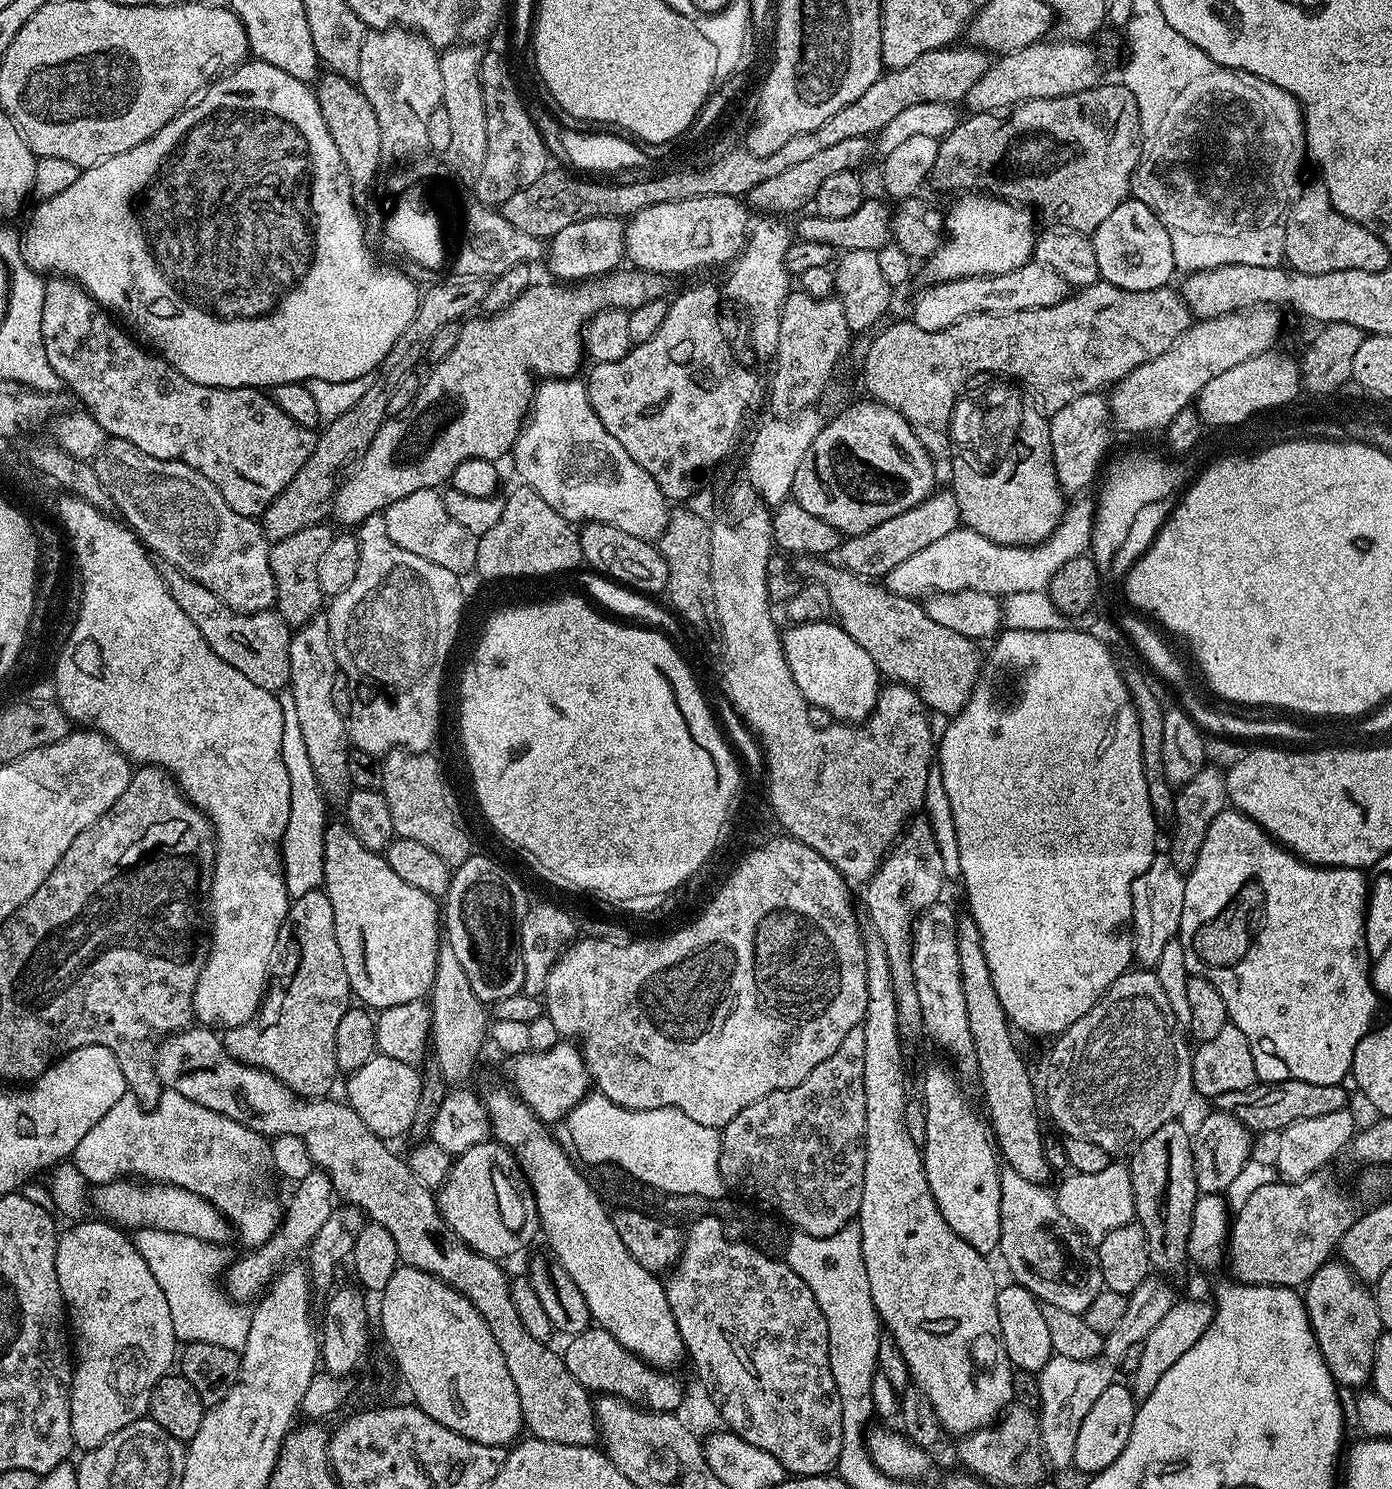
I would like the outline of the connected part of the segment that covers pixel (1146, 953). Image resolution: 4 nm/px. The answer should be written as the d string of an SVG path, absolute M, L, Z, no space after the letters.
M1157 854L1154 862L1146 866L1146 874L1142 874L1132 883L1132 919L1130 927L1132 930L1132 951L1134 960L1141 969L1155 969L1158 958L1166 942L1177 939L1180 923L1182 922L1182 902L1184 901L1185 875L1174 866L1174 862L1166 854Z

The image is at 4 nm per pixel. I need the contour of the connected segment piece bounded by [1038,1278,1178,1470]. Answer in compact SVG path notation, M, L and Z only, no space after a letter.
M1149 1278L1128 1296L1126 1314L1122 1314L1118 1326L1114 1326L1114 1330L1110 1330L1110 1334L1104 1337L1104 1351L1095 1360L1062 1358L1054 1354L1038 1374L1040 1451L1044 1453L1049 1469L1072 1468L1074 1441L1078 1439L1078 1429L1082 1426L1086 1413L1090 1411L1090 1406L1094 1406L1095 1400L1102 1395L1102 1390L1106 1390L1106 1386L1117 1379L1118 1365L1124 1359L1126 1350L1131 1345L1143 1342L1150 1330L1157 1326L1178 1300L1177 1294L1172 1293L1168 1284L1171 1283L1164 1278Z

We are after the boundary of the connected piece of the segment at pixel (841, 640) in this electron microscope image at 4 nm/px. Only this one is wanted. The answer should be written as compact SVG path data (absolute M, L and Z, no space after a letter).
M819 620L813 624L792 624L783 629L782 643L786 666L790 666L798 690L802 690L811 707L826 710L833 721L853 726L868 719L880 696L882 677L874 666L874 658L839 623Z

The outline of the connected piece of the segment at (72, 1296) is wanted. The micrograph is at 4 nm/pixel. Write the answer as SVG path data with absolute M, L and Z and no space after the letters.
M76 1222L71 1225L69 1232L61 1231L56 1241L56 1269L58 1270L58 1286L64 1296L64 1306L67 1319L70 1321L70 1332L74 1337L74 1371L72 1374L72 1393L70 1394L70 1430L72 1442L77 1449L87 1450L102 1446L110 1434L118 1434L122 1426L130 1426L130 1422L148 1416L148 1407L152 1397L152 1387L164 1376L169 1375L171 1366L178 1356L178 1341L174 1334L174 1321L170 1318L170 1305L166 1303L166 1294L162 1294L162 1286L154 1282L154 1274L150 1274L150 1266L138 1254L131 1239L117 1225L111 1222L100 1224L84 1224Z

